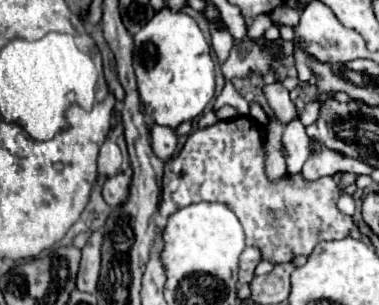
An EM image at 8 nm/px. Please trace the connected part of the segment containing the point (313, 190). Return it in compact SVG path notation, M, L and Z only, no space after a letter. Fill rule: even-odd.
M238 116L234 120L222 120L216 122L214 126L200 128L192 132L182 148L182 152L166 162L164 176L166 176L166 192L164 192L164 180L162 180L162 204L160 204L160 214L164 218L172 216L184 206L196 204L196 202L222 202L226 204L242 222L244 234L246 234L246 244L248 246L258 246L262 250L262 258L270 260L274 264L280 262L290 262L300 254L310 254L318 242L324 240L340 240L346 238L350 228L354 228L354 222L350 216L344 216L336 208L336 198L338 198L338 188L336 182L340 176L326 176L322 180L316 180L314 184L306 184L300 174L296 176L286 176L278 182L270 182L264 176L264 142L266 134L264 130L254 124L248 116Z

